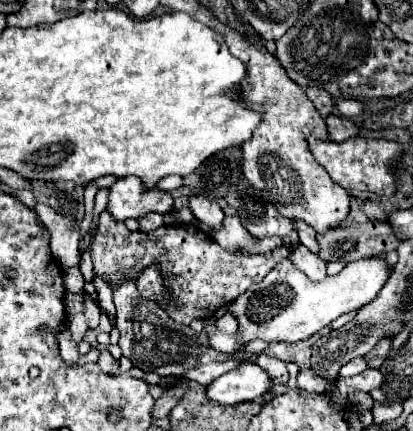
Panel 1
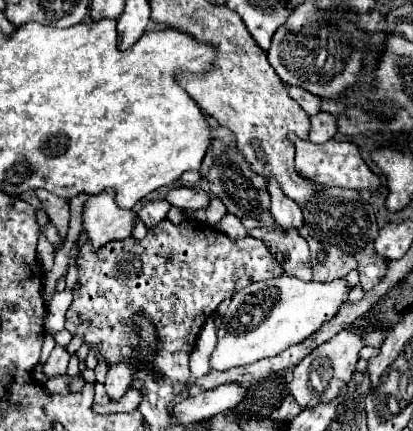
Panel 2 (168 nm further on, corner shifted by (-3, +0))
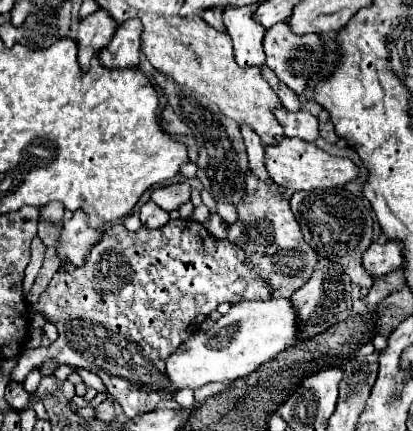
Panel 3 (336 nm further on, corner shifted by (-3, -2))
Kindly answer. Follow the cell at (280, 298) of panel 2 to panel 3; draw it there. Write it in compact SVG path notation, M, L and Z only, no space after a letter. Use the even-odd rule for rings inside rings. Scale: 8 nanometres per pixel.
M269 297L265 301L233 303L229 313L221 315L209 331L197 331L167 359L167 375L177 389L201 387L211 381L235 381L251 375L259 365L275 359L287 347L301 341L301 321L295 305L287 297Z

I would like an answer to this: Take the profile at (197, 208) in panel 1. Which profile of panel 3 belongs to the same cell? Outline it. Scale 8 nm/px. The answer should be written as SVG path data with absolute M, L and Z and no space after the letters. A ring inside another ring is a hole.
M175 183L175 185L159 187L159 189L155 189L151 193L151 201L155 201L161 209L165 209L169 213L179 209L189 199L191 199L191 187L189 187L189 183Z

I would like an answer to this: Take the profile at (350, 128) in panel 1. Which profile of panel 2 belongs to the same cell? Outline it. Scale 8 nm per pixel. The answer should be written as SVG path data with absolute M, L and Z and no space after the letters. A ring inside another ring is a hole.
M319 111L317 115L309 117L311 121L311 129L309 129L309 141L313 143L325 143L329 139L333 139L333 135L337 133L337 125L335 125L335 117L329 113Z

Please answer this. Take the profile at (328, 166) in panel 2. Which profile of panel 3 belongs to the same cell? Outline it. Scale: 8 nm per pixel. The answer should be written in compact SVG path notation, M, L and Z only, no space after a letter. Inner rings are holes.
M281 137L275 147L265 149L265 165L275 183L289 191L303 191L303 189L331 189L331 187L343 187L345 183L359 177L359 167L345 157L335 157L319 149L315 143L307 143L303 139L291 139Z

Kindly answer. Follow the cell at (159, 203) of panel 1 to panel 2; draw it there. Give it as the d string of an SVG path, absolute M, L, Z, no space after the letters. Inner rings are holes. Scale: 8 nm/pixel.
M103 191L85 201L81 233L87 235L87 243L93 249L99 249L109 241L121 241L129 237L135 217L135 211L117 207L111 191Z

